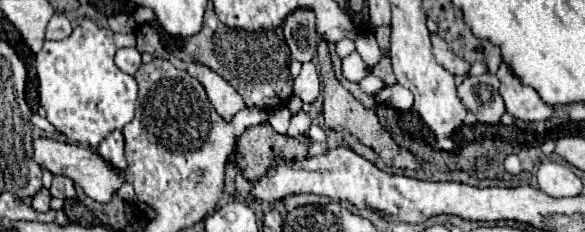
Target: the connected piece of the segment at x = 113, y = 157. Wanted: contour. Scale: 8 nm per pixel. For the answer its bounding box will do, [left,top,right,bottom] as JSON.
[98,131,126,171]

